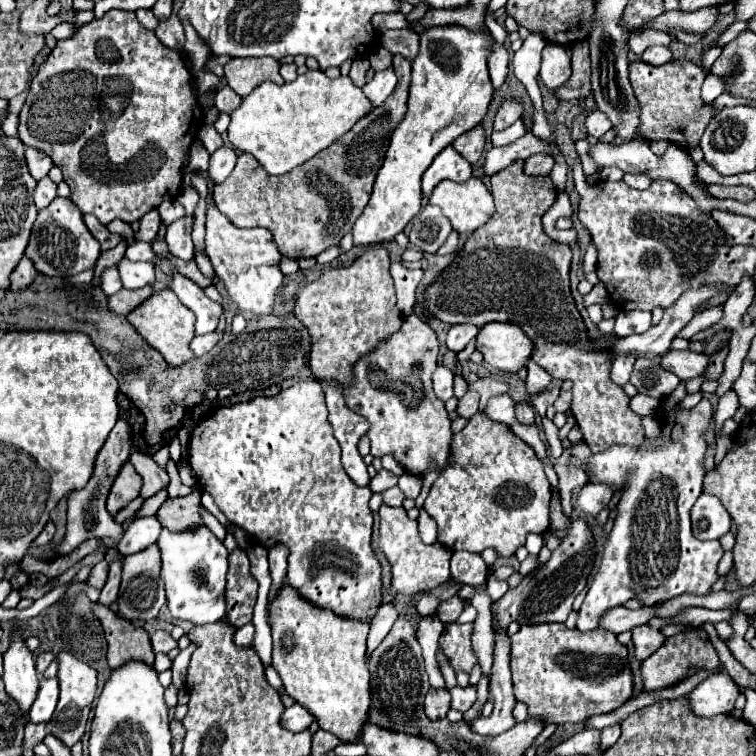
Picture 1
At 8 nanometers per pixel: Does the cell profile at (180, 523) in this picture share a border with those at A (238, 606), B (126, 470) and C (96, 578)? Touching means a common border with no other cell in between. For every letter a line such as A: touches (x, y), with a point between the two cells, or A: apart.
A: apart
B: apart
C: apart

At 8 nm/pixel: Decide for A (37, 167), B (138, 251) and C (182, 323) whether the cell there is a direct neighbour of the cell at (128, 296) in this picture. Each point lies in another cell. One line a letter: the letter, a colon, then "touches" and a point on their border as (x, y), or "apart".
A: apart
B: apart
C: touches (140, 303)

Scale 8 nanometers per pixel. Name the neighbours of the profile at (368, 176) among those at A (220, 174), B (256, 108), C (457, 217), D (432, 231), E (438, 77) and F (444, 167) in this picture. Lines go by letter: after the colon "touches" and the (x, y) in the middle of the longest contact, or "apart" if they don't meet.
A: touches (230, 172)
B: touches (305, 161)
C: apart
D: apart
E: touches (388, 147)
F: apart

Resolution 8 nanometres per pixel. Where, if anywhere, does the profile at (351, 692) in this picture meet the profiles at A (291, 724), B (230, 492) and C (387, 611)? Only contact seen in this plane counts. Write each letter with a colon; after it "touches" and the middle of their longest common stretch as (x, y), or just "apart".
A: touches (306, 709)
B: touches (324, 608)
C: touches (366, 642)

